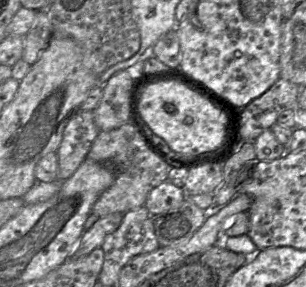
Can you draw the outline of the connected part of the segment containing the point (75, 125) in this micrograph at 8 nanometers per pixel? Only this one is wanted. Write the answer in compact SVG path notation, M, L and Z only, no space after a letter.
M78 110L67 122L61 144L57 150L57 181L70 178L87 154L99 134L94 121L94 111Z

